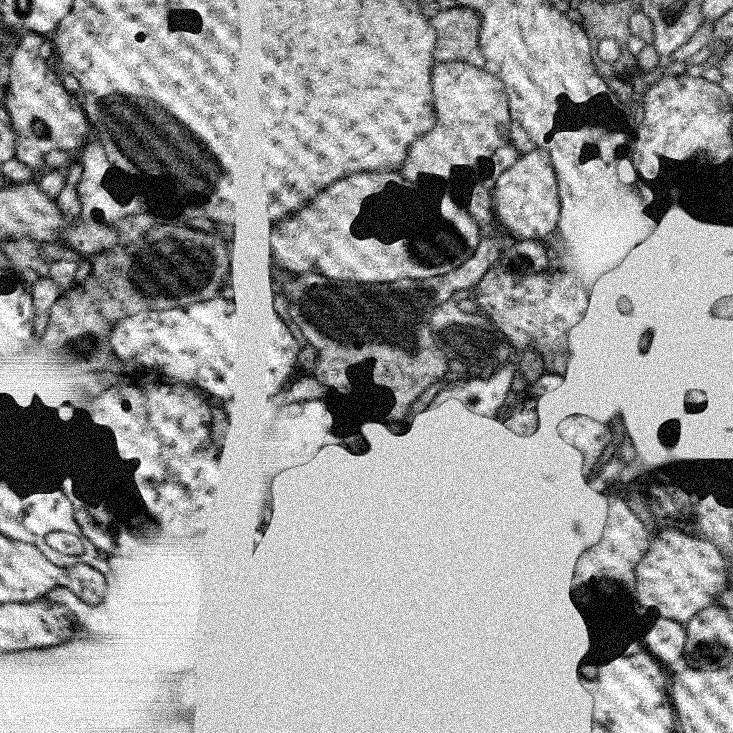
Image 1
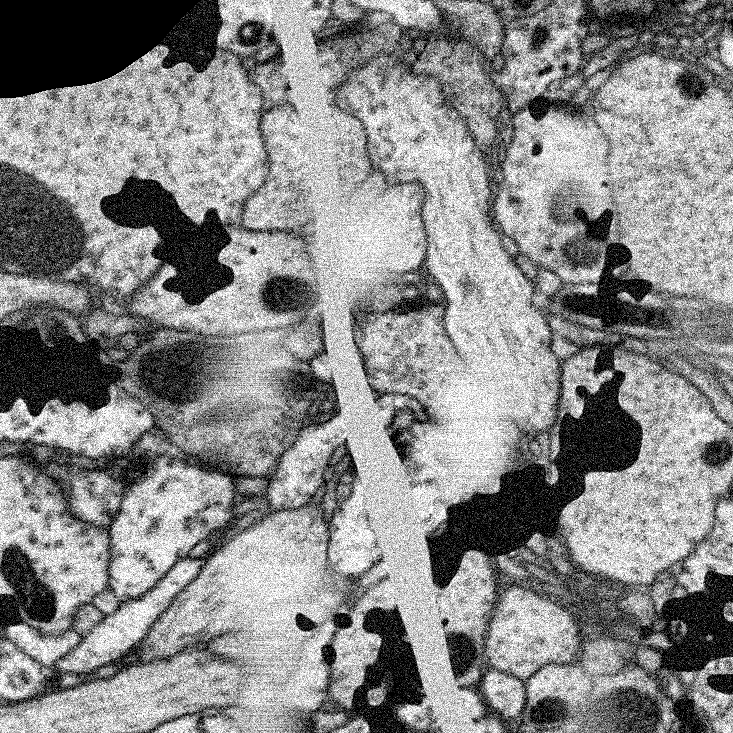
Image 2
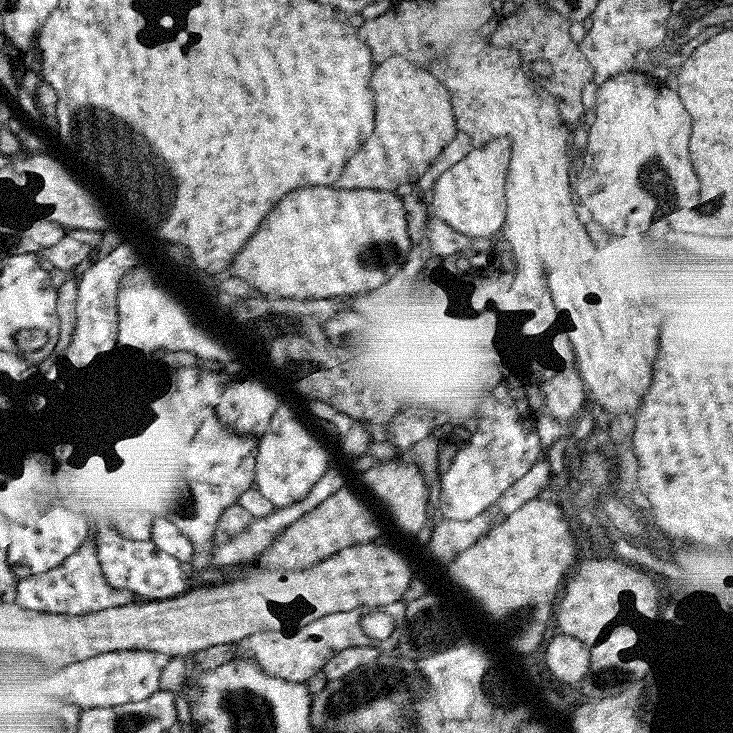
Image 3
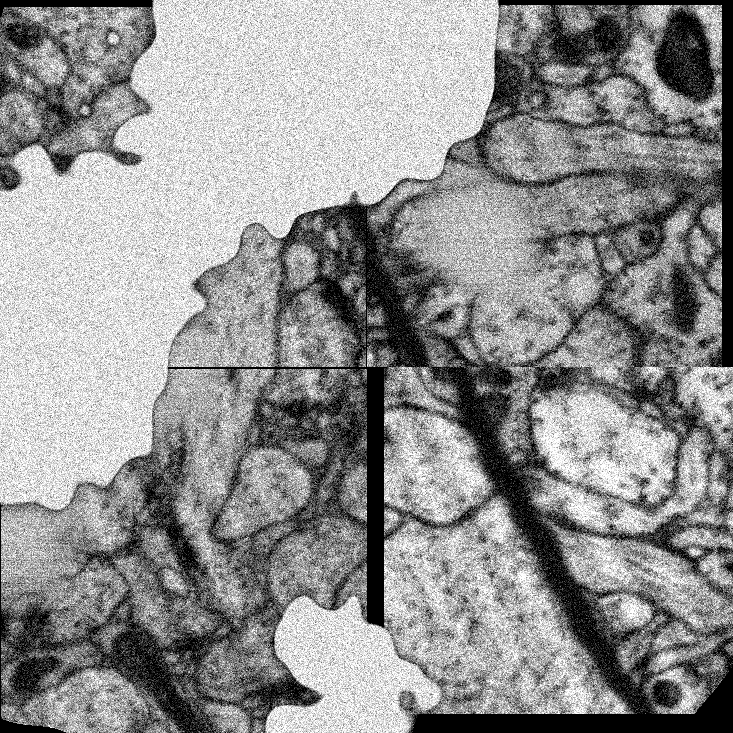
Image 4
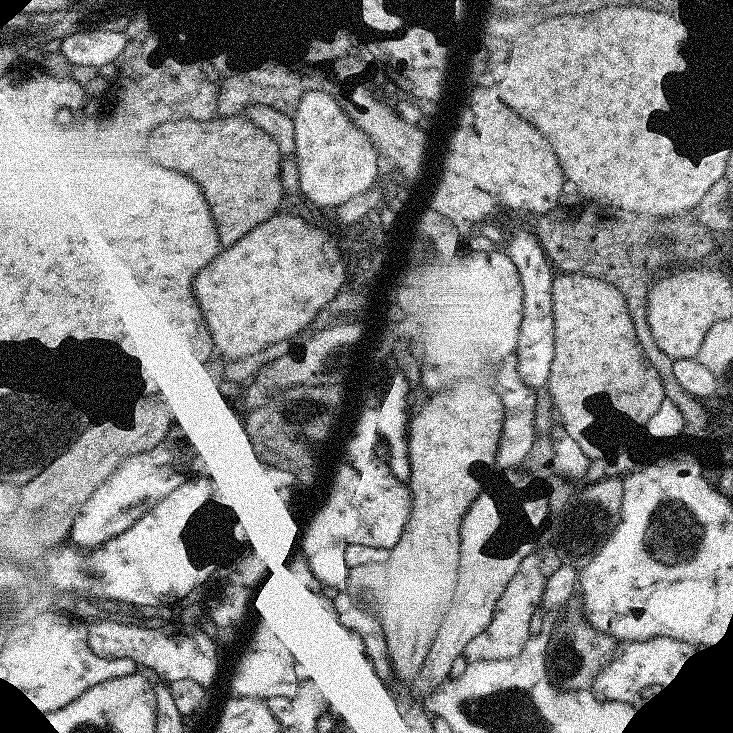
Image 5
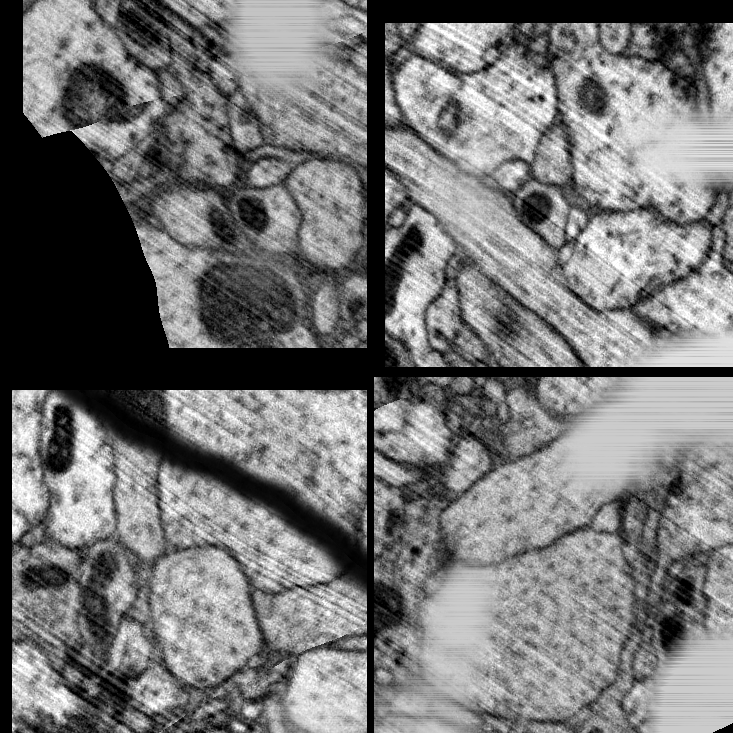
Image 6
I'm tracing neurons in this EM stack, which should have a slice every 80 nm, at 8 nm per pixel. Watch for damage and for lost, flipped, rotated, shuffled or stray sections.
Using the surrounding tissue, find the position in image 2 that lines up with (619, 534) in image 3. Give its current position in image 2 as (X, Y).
(546, 570)

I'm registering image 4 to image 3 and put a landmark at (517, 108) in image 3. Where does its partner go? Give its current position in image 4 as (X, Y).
(208, 555)

